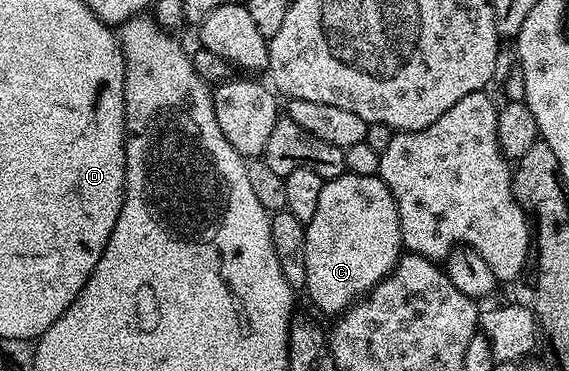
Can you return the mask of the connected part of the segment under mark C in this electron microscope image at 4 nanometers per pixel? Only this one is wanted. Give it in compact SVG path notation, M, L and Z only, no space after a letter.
M346 173L326 179L317 200L317 212L313 212L313 220L306 223L306 227L305 294L311 297L312 304L321 313L331 314L330 316L342 314L352 302L362 298L381 279L386 278L399 263L401 251L404 249L397 204L378 174L357 176Z

